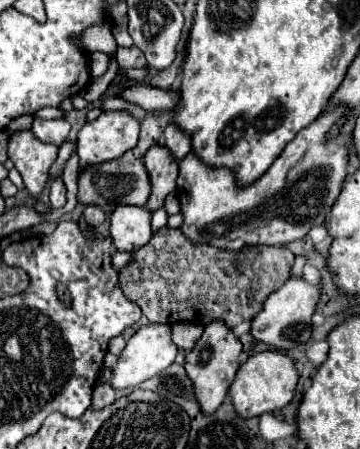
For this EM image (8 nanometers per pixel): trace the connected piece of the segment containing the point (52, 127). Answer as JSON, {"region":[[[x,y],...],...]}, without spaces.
{"region":[[[60,117],[60,119],[34,119],[32,129],[30,129],[42,143],[52,143],[52,145],[62,145],[68,137],[70,123]]]}

